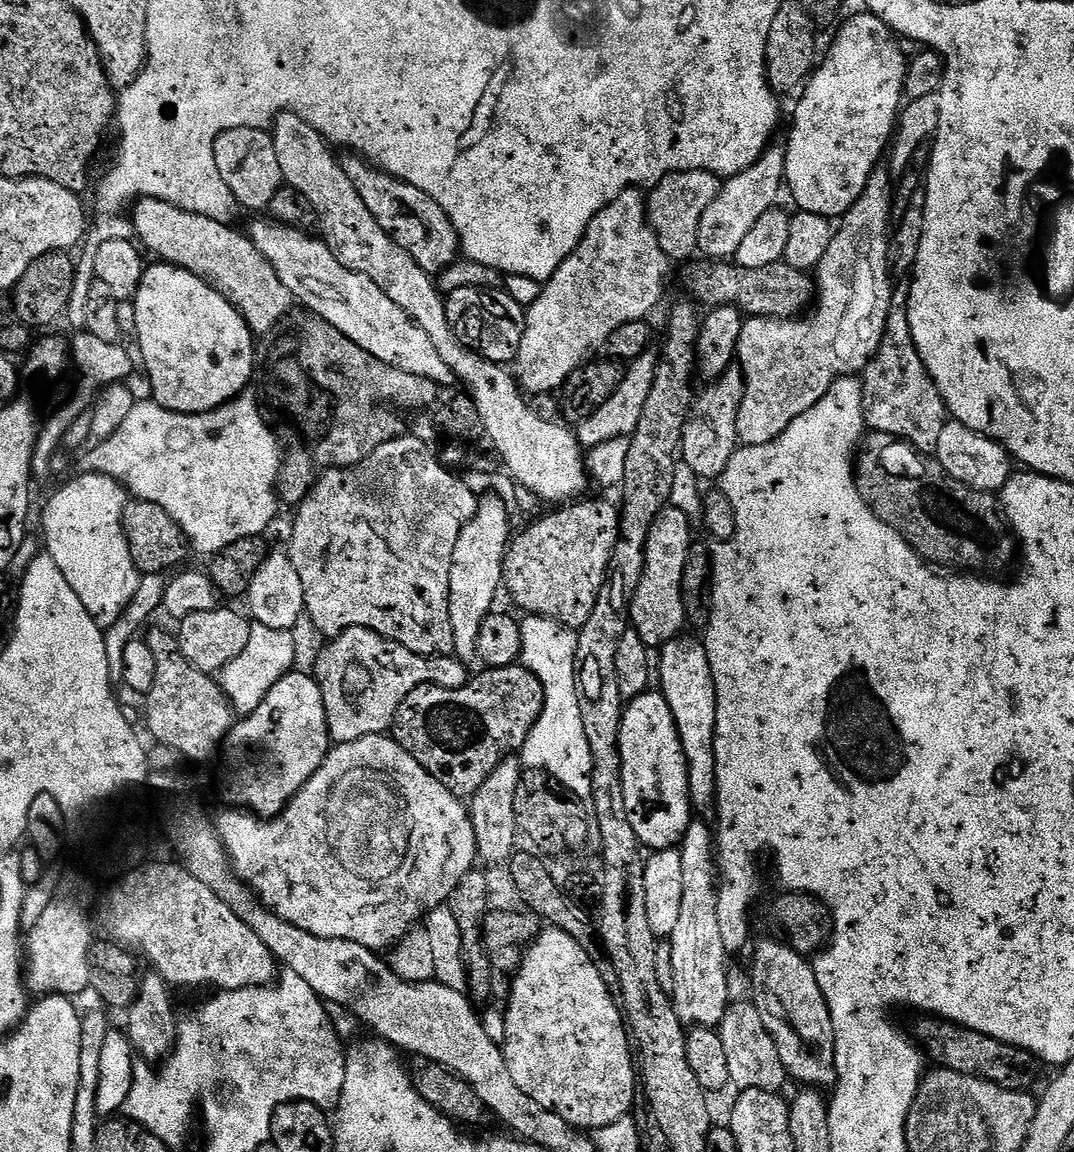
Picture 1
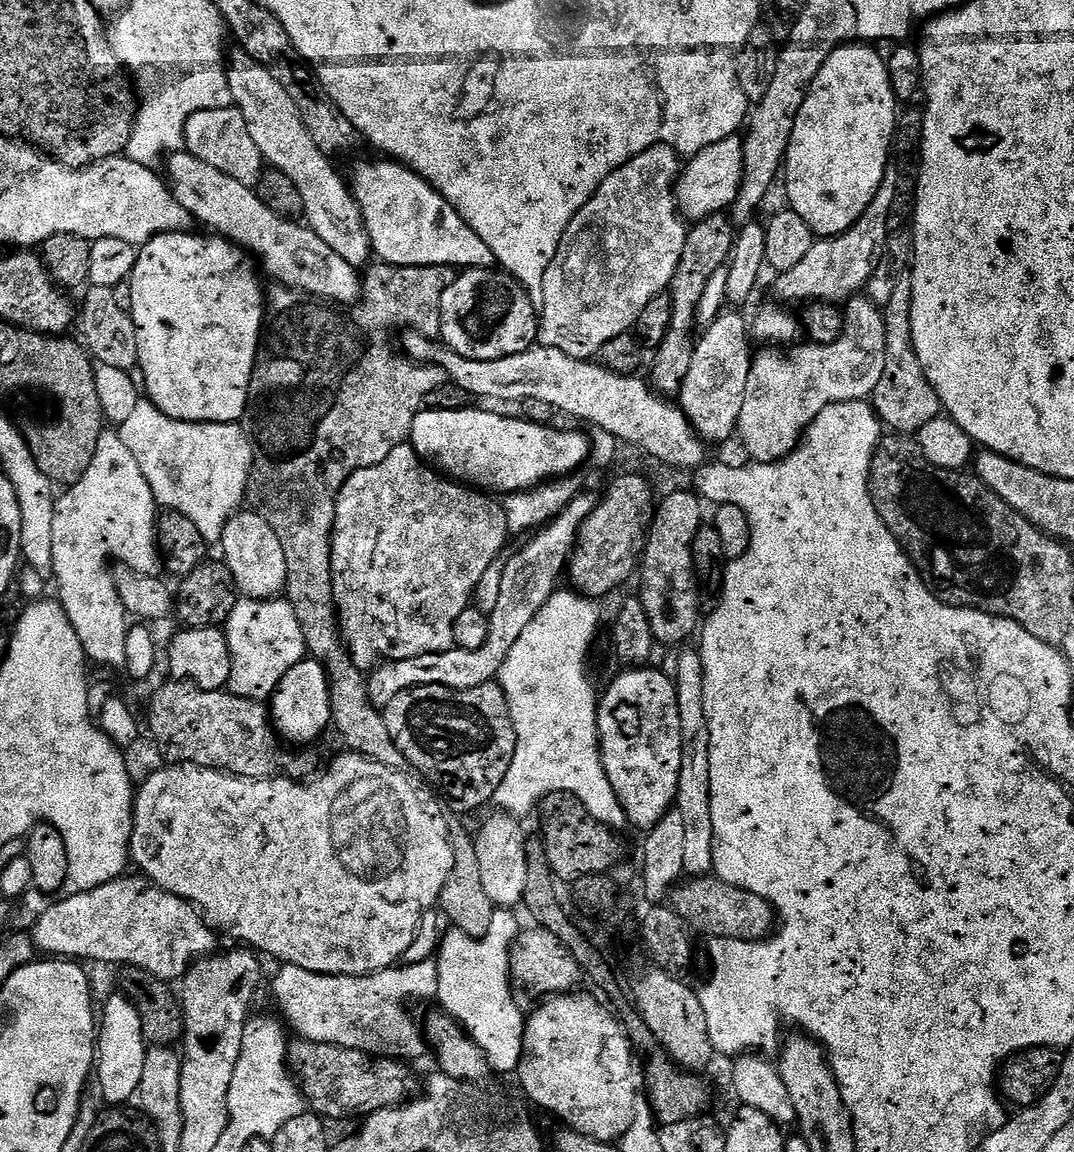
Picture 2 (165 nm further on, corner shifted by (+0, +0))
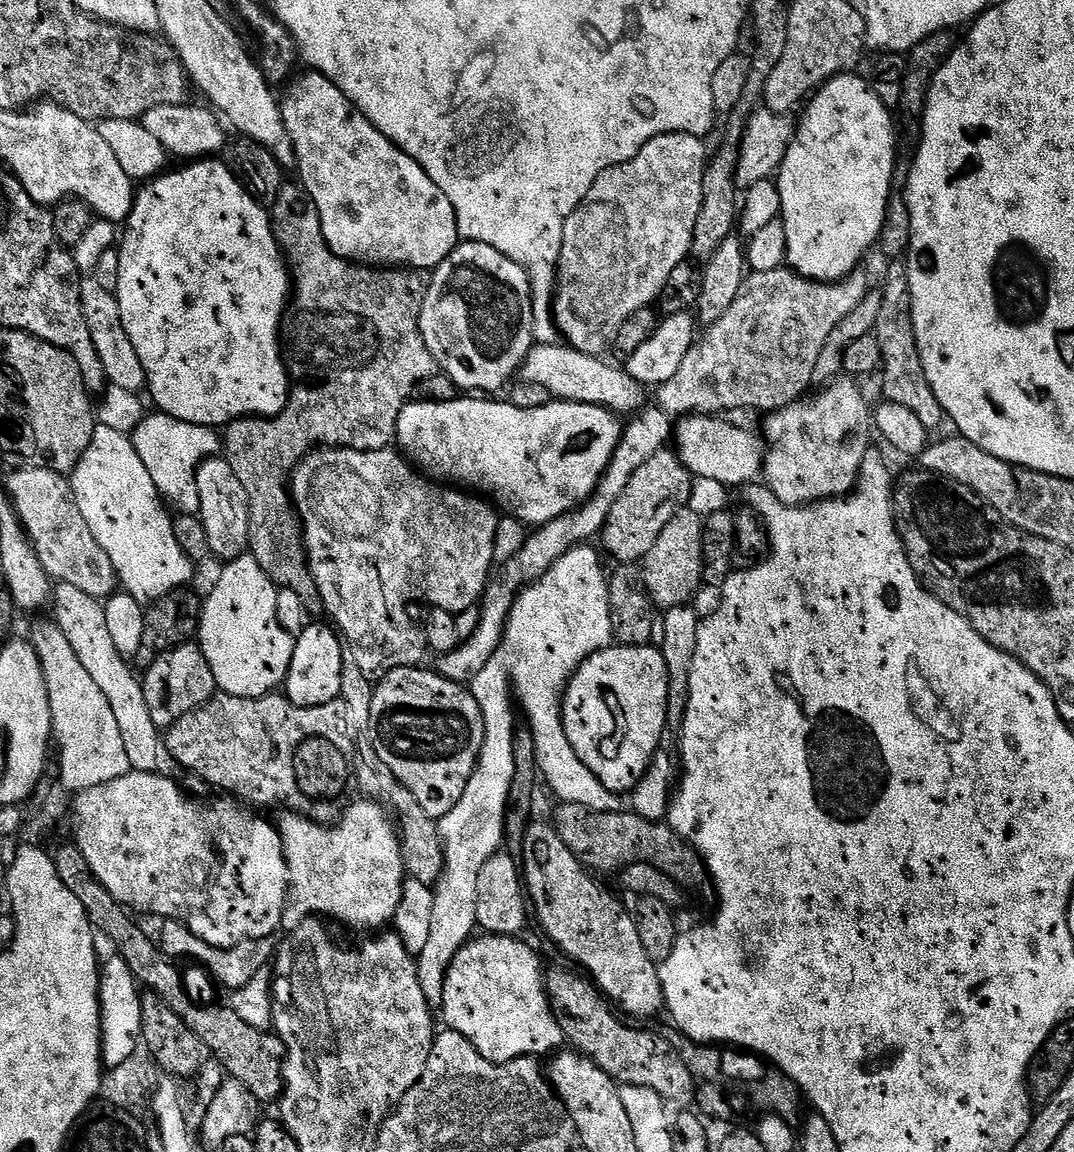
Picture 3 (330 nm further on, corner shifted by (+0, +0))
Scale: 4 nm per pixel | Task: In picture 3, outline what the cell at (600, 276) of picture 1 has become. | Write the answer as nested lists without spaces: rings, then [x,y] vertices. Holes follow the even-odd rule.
[[[685,132],[655,136],[630,162],[603,172],[578,210],[570,214],[564,227],[559,284],[552,306],[557,333],[569,348],[603,357],[604,351],[613,347],[622,322],[626,322],[630,314],[649,307],[660,296],[674,268],[689,259],[694,228],[698,226],[698,214],[704,201],[704,172],[710,159],[710,148],[704,143],[701,137]]]

